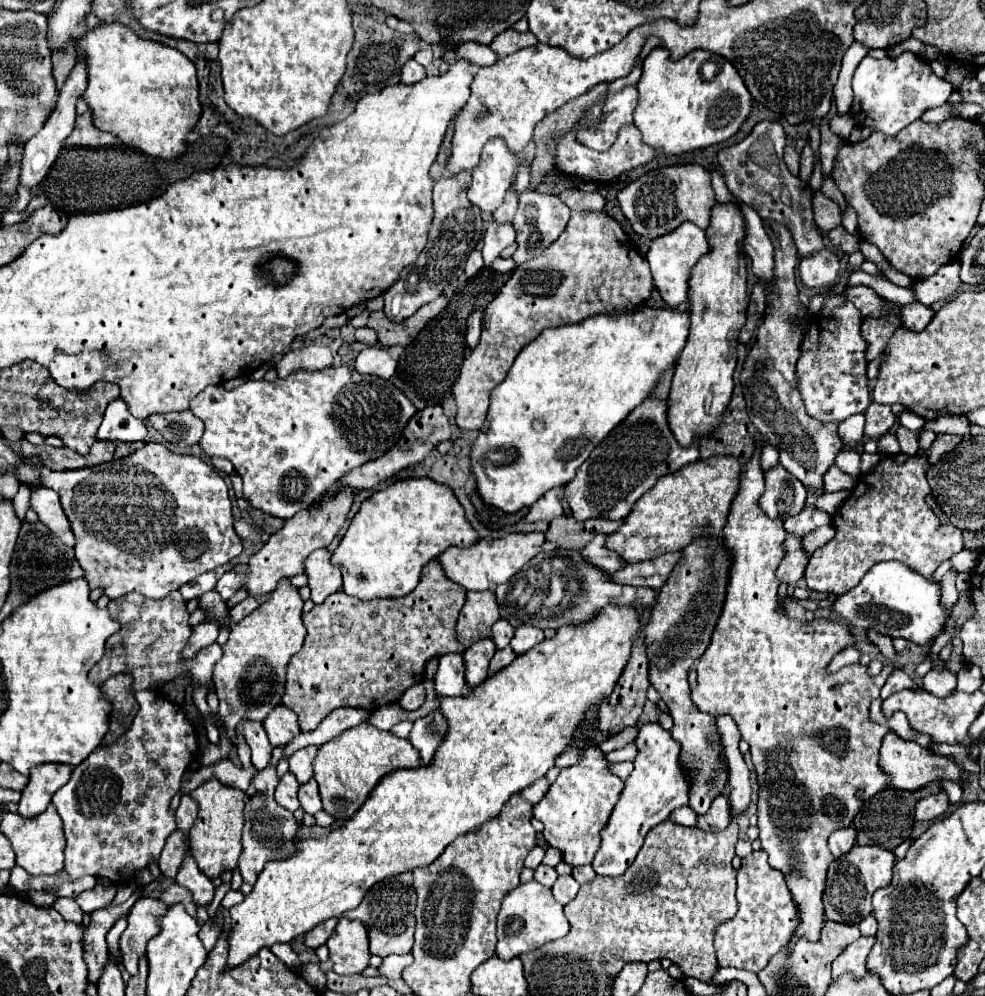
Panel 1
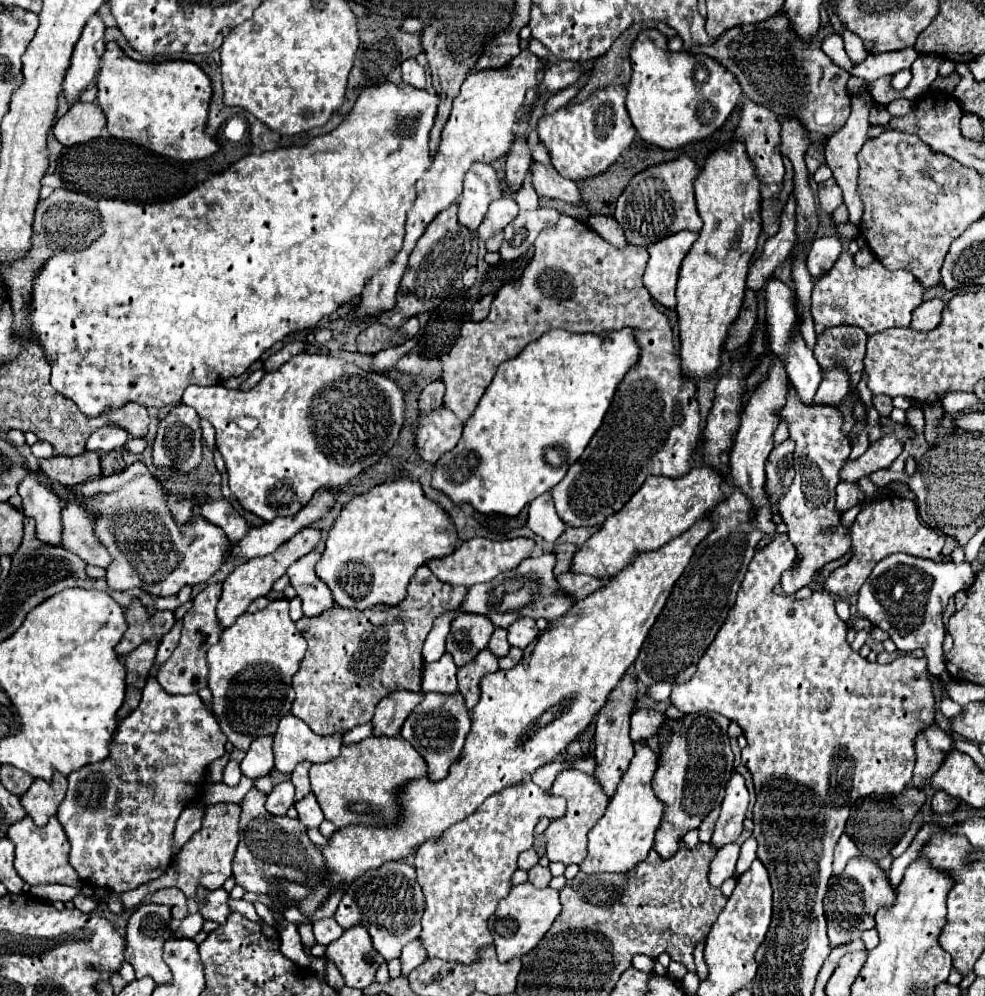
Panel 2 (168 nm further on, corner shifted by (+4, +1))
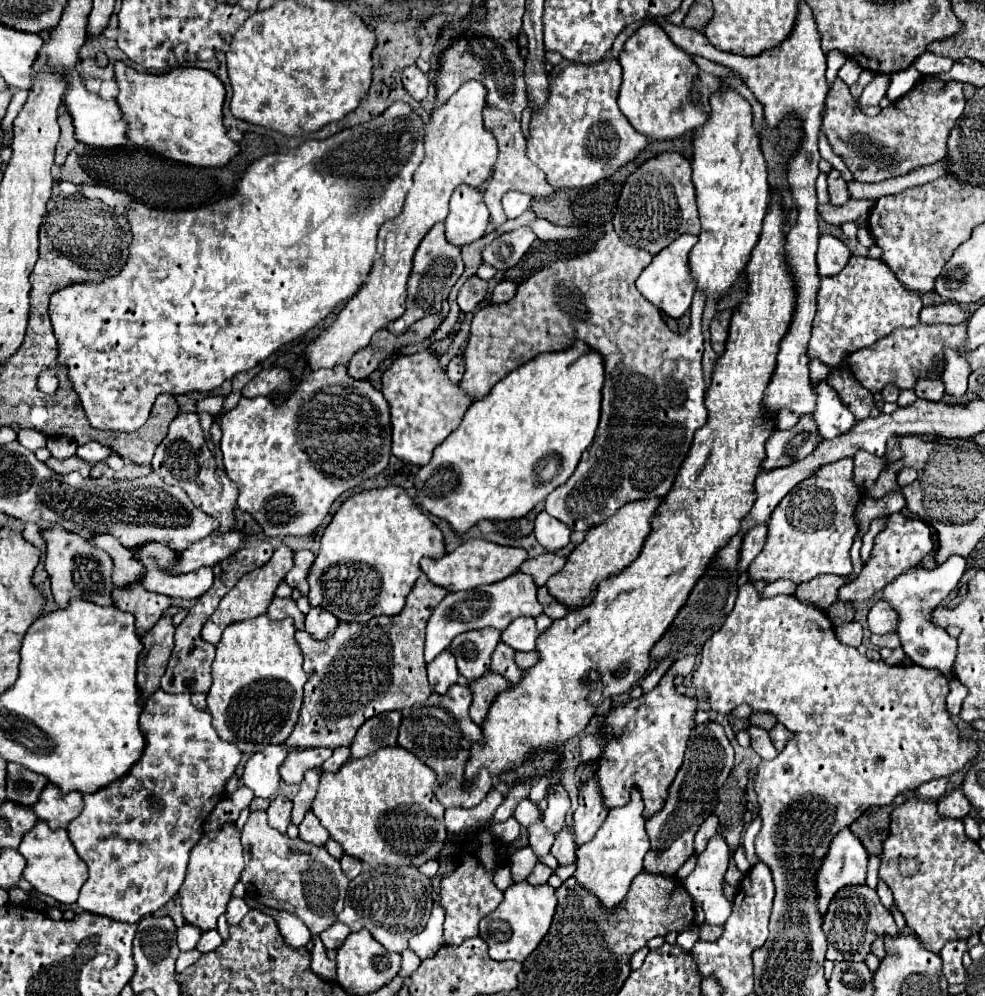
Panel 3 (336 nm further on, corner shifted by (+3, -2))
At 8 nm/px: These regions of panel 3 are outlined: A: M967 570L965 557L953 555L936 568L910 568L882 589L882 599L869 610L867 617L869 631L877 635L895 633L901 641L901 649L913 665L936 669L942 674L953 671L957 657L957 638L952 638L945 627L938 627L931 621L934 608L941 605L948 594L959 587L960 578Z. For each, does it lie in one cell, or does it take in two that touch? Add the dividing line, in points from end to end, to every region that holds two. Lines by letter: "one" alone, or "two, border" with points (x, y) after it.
A: two, border (881, 601), (885, 601), (898, 614), (896, 632)

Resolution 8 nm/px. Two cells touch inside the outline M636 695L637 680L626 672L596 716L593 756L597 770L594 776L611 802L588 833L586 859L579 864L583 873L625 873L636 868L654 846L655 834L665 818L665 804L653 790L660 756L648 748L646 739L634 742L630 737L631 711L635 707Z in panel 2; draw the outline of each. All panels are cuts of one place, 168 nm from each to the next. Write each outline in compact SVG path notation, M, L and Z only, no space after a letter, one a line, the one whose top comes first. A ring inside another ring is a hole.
M625 673L617 687L609 693L603 708L599 710L595 720L595 752L597 770L594 776L605 789L604 793L613 798L615 789L623 773L628 769L629 762L634 756L634 741L630 737L630 719L635 707L637 695L637 680L633 675Z
M646 739L634 742L634 756L628 769L621 776L605 813L588 833L588 852L586 859L579 864L580 872L625 873L646 859L665 818L665 804L653 790L653 778L659 762L660 756L648 748Z

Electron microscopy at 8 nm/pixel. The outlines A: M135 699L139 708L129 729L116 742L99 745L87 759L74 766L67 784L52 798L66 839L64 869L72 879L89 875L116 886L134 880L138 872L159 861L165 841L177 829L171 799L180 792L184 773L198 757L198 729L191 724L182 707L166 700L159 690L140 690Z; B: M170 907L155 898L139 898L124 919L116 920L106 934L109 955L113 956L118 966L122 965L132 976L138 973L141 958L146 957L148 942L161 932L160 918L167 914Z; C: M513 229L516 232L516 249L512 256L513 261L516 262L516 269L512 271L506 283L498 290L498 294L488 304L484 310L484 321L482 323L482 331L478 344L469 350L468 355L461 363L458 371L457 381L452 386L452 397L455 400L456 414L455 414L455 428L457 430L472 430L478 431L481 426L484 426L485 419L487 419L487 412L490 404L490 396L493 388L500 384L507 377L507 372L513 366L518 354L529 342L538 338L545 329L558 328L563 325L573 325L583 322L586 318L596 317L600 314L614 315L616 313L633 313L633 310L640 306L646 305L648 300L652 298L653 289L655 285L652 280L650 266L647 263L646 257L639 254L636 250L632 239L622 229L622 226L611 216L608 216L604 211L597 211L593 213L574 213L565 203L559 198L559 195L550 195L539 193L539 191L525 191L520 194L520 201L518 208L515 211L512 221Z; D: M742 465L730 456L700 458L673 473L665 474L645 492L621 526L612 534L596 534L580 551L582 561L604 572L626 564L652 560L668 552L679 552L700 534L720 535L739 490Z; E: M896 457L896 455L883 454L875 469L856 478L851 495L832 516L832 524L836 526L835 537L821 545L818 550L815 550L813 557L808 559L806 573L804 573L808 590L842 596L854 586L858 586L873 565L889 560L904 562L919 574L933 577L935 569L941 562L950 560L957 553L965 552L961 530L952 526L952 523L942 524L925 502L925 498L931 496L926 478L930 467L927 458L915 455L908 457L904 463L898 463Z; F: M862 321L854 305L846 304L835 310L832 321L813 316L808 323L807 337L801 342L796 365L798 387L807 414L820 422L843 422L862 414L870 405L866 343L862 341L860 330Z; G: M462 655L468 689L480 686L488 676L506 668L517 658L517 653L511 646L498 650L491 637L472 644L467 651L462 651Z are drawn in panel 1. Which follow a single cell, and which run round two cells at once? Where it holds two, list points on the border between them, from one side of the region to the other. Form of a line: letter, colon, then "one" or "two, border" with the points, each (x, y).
A: one
B: two, border (125, 918), (125, 928), (119, 936), (122, 964)
C: two, border (573, 212), (569, 216), (565, 227), (546, 248), (539, 249), (528, 259), (516, 265)
D: two, border (606, 535), (604, 545), (627, 563)
E: one
F: one
G: two, border (497, 650), (490, 659), (488, 675)

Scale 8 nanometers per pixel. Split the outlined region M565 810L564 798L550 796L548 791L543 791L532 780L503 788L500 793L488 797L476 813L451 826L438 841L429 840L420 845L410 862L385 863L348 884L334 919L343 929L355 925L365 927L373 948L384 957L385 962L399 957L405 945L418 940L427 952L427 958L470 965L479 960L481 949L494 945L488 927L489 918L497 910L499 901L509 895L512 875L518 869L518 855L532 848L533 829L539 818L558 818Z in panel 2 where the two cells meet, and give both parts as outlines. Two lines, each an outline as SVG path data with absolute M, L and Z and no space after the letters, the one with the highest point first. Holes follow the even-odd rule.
M532 780L520 781L488 797L476 813L451 826L438 841L429 840L420 845L410 863L415 868L417 883L424 895L422 931L418 942L427 952L427 958L470 965L479 960L481 949L494 945L488 927L489 918L497 910L499 901L505 899L511 891L512 875L518 869L518 855L532 848L533 829L539 818L558 818L565 810L564 798L550 796L548 791L543 791Z
M409 861L390 862L348 884L334 919L343 927L361 925L369 932L370 941L385 962L399 957L401 950L410 941L418 940L422 931L424 895L417 883L415 868Z

